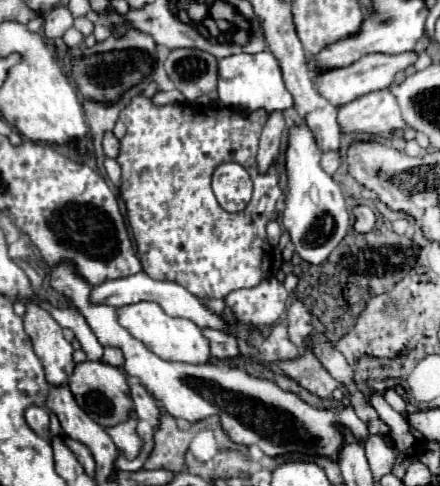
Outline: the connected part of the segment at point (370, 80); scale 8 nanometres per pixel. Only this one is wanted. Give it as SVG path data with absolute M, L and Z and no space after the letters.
M372 53L372 55L364 55L360 61L356 61L350 67L334 69L334 71L326 71L322 75L316 75L314 77L314 83L316 83L318 93L324 99L328 99L332 105L340 107L340 105L350 103L352 99L356 99L360 95L366 95L370 91L388 87L394 81L396 71L404 71L406 67L414 65L416 57L418 57L416 53L400 53L400 55L380 55L380 53Z

